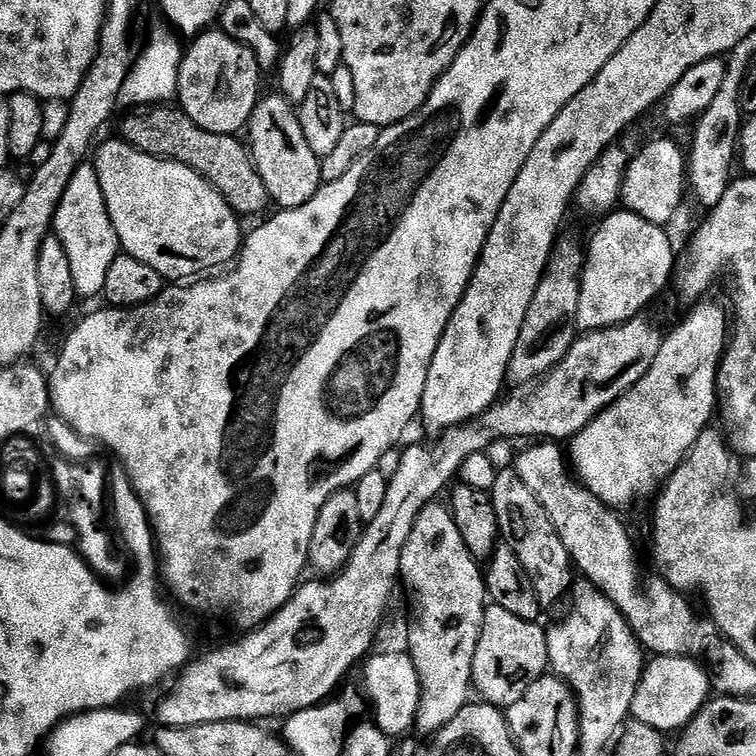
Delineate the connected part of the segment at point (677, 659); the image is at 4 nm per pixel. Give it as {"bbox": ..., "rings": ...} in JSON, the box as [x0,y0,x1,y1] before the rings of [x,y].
{"bbox":[631,656,710,734],"rings":[[[658,656],[651,661],[650,670],[645,671],[634,694],[631,719],[652,726],[663,734],[675,733],[683,730],[709,699],[710,676],[703,664],[686,656]]]}

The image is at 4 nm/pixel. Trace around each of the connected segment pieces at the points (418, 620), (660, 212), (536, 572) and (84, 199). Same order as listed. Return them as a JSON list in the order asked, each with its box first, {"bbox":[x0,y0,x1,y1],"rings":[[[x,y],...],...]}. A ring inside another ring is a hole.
[{"bbox":[400,502,489,734],"rings":[[[440,502],[427,504],[418,514],[414,522],[414,530],[410,530],[410,538],[406,538],[406,546],[402,550],[400,563],[402,584],[408,587],[412,595],[412,625],[408,628],[408,645],[406,651],[414,662],[414,670],[418,670],[420,683],[420,701],[414,721],[415,731],[434,734],[470,703],[468,692],[473,691],[472,667],[474,666],[474,650],[478,650],[478,638],[484,625],[484,609],[489,603],[488,587],[485,584],[485,573],[481,565],[466,550],[466,542],[462,542],[462,534],[458,534],[458,526],[454,522],[451,511]]]},{"bbox":[620,140,688,226],"rings":[[[652,140],[640,153],[633,155],[628,162],[628,168],[624,172],[624,185],[620,191],[620,199],[627,211],[646,218],[646,222],[654,222],[661,226],[668,223],[676,216],[684,196],[686,200],[686,185],[688,183],[688,157],[685,149],[680,149],[672,140]]]},{"bbox":[490,467,574,610],"rings":[[[501,467],[497,471],[490,495],[503,543],[512,548],[517,555],[530,582],[533,583],[533,590],[536,591],[542,608],[550,610],[563,596],[565,599],[571,593],[574,583],[574,565],[568,556],[566,546],[562,546],[562,538],[558,538],[554,522],[551,521],[548,511],[544,509],[534,490],[526,486],[526,482],[515,467]]]},{"bbox":[52,162,122,297],"rings":[[[85,162],[74,170],[74,178],[70,178],[70,186],[66,186],[62,202],[58,202],[52,226],[70,258],[77,297],[99,297],[106,286],[106,273],[110,271],[110,266],[114,266],[114,258],[121,255],[122,249],[114,222],[110,222],[110,210],[106,210],[106,198],[102,194],[102,182],[98,182],[95,163]]]}]

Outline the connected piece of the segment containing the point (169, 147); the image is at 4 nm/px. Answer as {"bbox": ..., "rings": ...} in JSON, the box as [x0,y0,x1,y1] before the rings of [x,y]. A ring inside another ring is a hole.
{"bbox":[121,106,270,217],"rings":[[[148,106],[129,113],[122,122],[121,137],[136,149],[160,160],[176,160],[190,166],[224,196],[225,202],[241,217],[256,216],[270,201],[266,182],[258,174],[249,145],[239,135],[210,134],[202,130],[178,106]],[[241,140],[241,141],[240,141]]]}

